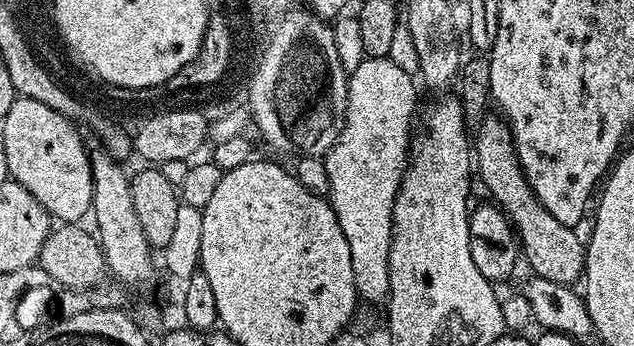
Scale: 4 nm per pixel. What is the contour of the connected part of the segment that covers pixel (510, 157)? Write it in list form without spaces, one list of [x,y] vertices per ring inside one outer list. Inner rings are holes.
[[[484,117],[478,123],[479,131],[473,134],[473,166],[477,171],[477,178],[483,181],[488,190],[490,201],[507,215],[511,225],[515,227],[518,245],[521,247],[522,257],[527,258],[531,265],[531,274],[537,278],[553,280],[562,286],[571,286],[582,279],[585,274],[585,242],[575,235],[572,227],[561,224],[537,200],[533,188],[527,183],[525,172],[519,163],[515,151],[515,142],[511,139],[511,127],[502,117]]]

